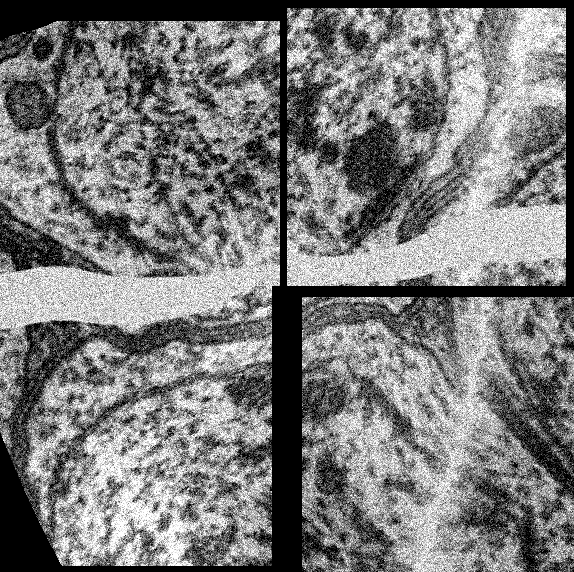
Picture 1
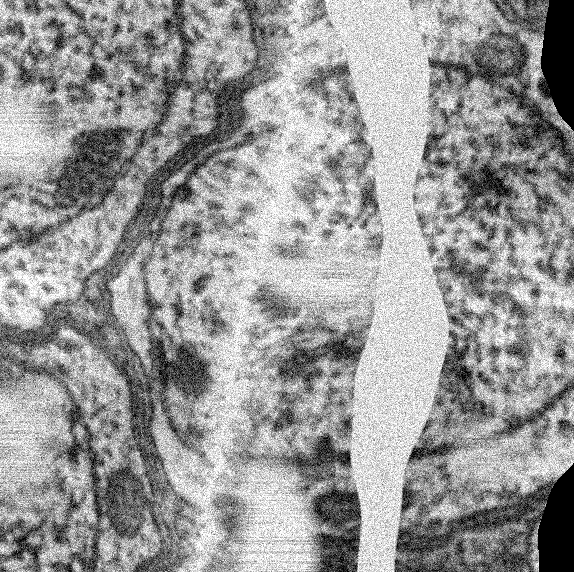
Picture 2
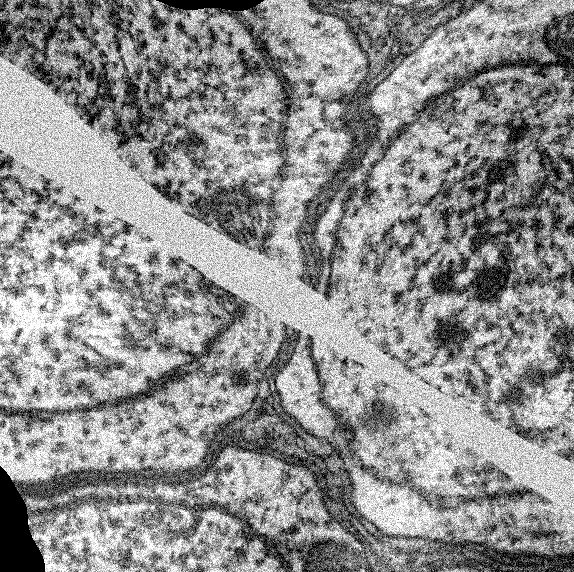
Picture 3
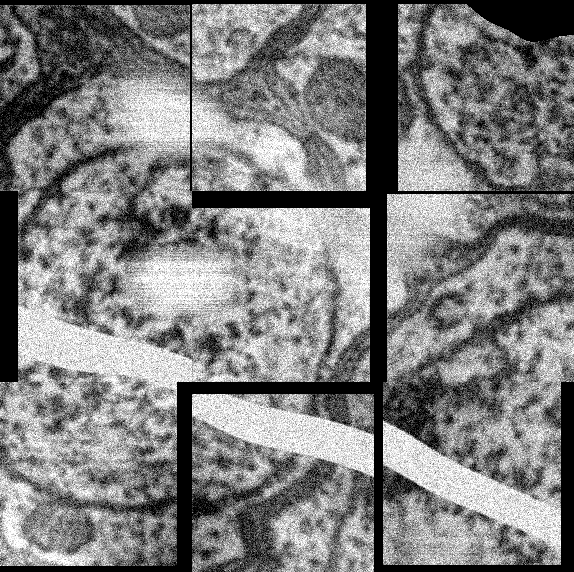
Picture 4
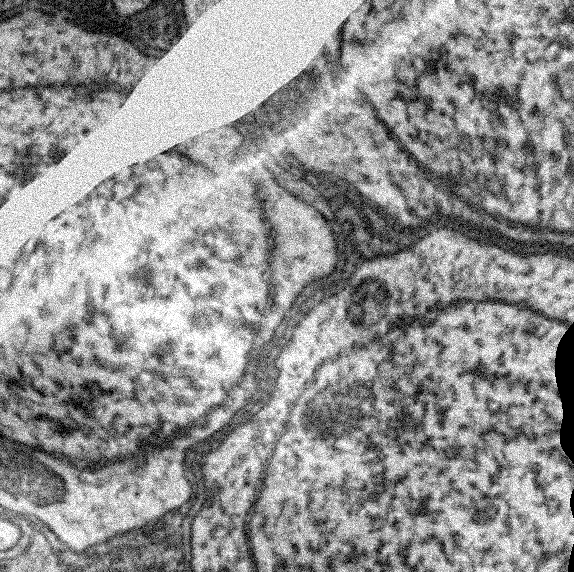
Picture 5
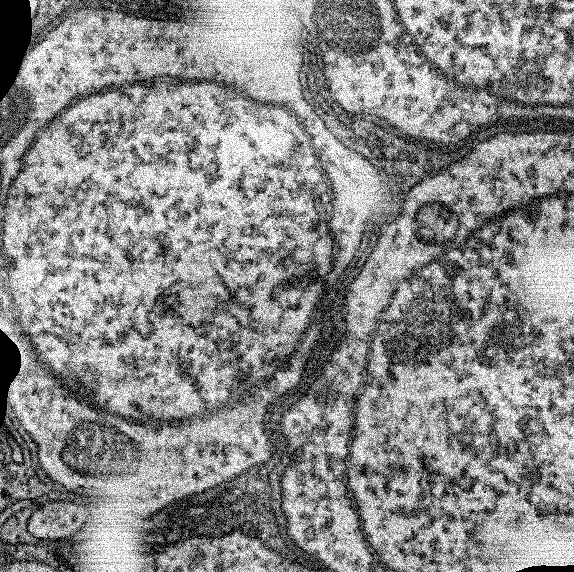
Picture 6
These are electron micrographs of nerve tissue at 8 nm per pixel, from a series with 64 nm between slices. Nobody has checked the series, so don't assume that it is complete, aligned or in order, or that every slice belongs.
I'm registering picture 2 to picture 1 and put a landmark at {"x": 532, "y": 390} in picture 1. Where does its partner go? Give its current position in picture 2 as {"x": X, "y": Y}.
{"x": 14, "y": 368}

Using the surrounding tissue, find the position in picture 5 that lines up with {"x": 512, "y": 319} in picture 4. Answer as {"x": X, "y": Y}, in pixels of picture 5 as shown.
{"x": 419, "y": 323}

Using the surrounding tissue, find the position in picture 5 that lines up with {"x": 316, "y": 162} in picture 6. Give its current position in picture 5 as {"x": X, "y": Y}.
{"x": 251, "y": 208}

